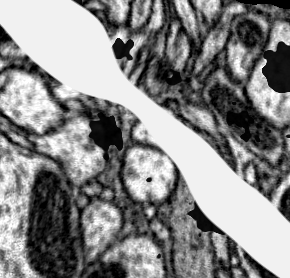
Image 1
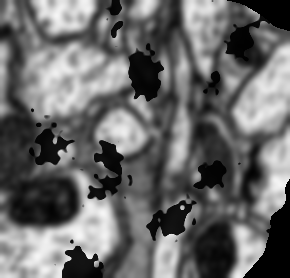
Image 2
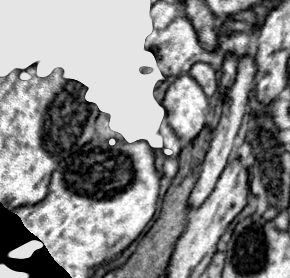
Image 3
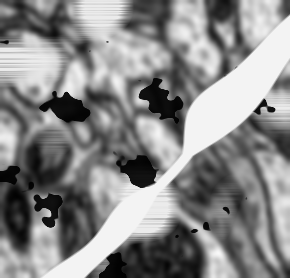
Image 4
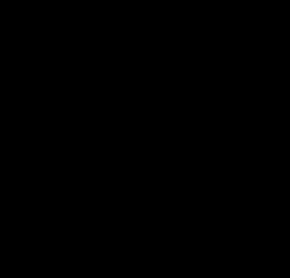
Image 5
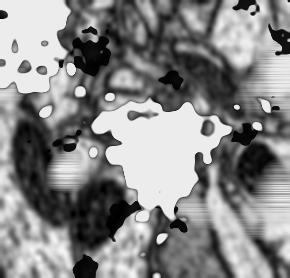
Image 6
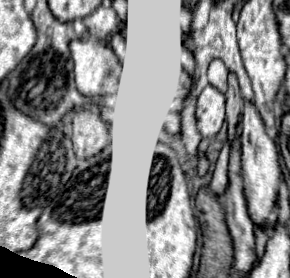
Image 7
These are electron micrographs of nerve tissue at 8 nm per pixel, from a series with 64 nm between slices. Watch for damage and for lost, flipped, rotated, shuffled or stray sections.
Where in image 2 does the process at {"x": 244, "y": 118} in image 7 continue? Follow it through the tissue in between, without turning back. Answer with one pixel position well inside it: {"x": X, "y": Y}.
{"x": 166, "y": 259}

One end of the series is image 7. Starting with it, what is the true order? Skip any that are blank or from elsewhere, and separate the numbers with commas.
7, 4, 3, 2, 6, 1

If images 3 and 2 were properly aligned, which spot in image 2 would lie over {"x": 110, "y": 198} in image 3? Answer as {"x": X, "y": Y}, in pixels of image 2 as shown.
{"x": 66, "y": 221}

